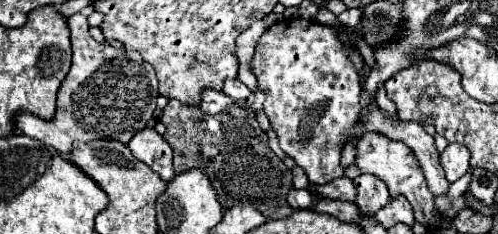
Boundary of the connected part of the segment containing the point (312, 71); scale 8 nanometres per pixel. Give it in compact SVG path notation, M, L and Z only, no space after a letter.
M283 19L271 25L257 41L253 73L265 91L263 109L279 135L281 149L305 169L315 185L343 175L339 165L345 133L357 123L361 83L335 29L309 19Z

